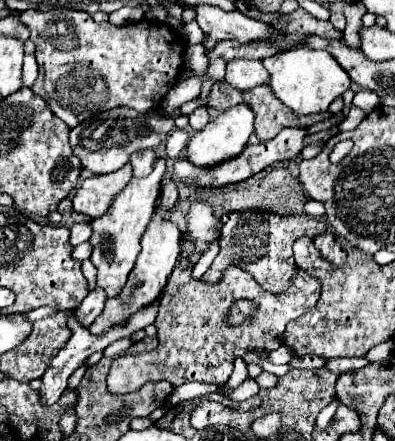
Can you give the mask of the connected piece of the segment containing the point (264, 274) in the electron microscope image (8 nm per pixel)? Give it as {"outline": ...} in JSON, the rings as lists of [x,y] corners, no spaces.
{"outline":[[[240,210],[222,216],[222,236],[220,236],[220,252],[214,258],[210,270],[202,276],[204,282],[216,284],[220,282],[220,260],[226,264],[236,264],[252,274],[252,278],[268,292],[278,294],[290,286],[290,278],[294,274],[294,256],[292,244],[296,238],[308,236],[314,238],[326,230],[324,220],[316,220],[310,216],[280,216],[264,210]]]}

